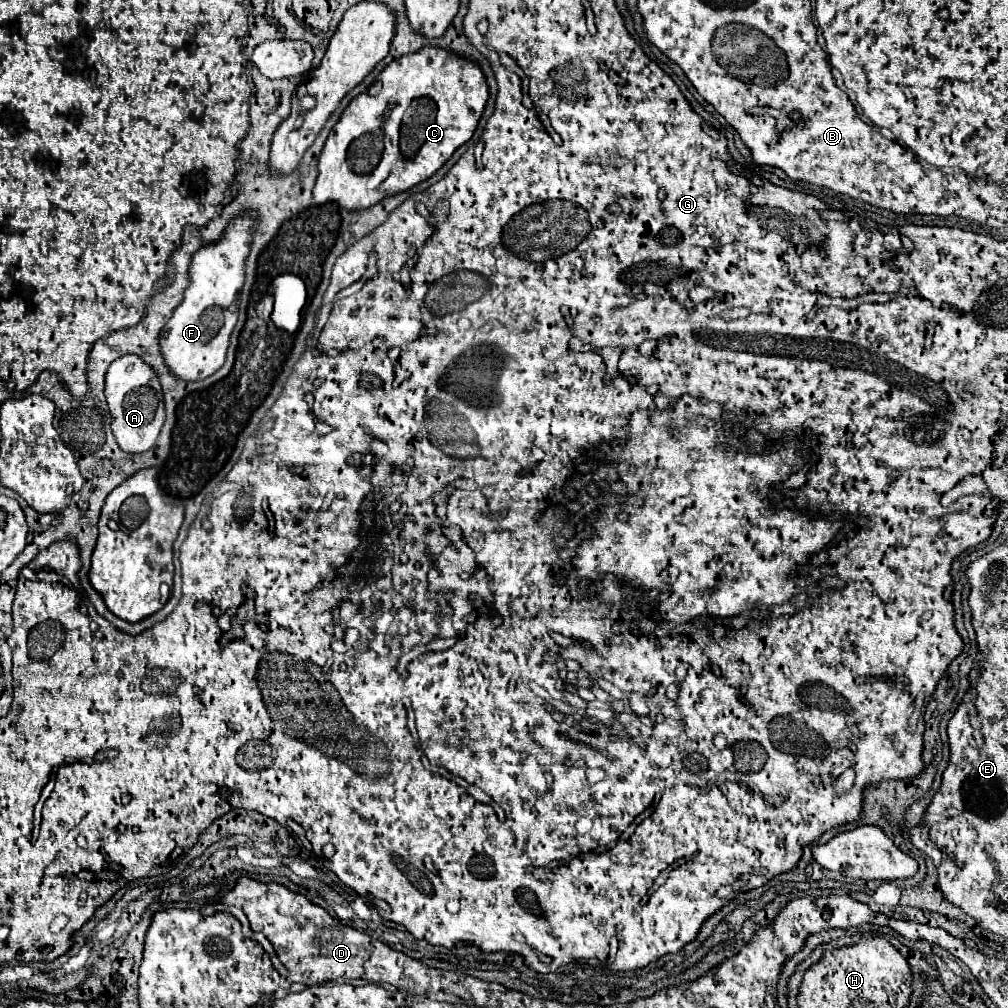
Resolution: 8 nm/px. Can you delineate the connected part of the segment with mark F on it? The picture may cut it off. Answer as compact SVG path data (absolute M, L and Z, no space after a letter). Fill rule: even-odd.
M244 209L226 225L218 241L206 243L194 253L188 269L184 299L174 309L160 337L164 363L174 375L186 381L204 379L218 371L226 361L230 333L238 319L238 311L230 311L230 305L238 299L238 293L246 281L246 259L250 255L250 245L258 225L258 211Z

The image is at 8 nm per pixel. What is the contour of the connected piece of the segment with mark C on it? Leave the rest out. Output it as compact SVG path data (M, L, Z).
M424 47L418 53L410 53L392 61L378 79L382 91L374 97L370 93L358 95L344 109L340 121L334 125L332 133L326 139L326 145L318 159L318 179L312 191L316 205L336 203L346 211L370 209L384 197L404 193L414 185L426 181L452 157L452 153L460 145L464 145L472 137L488 99L488 85L480 67L464 57L436 47Z

